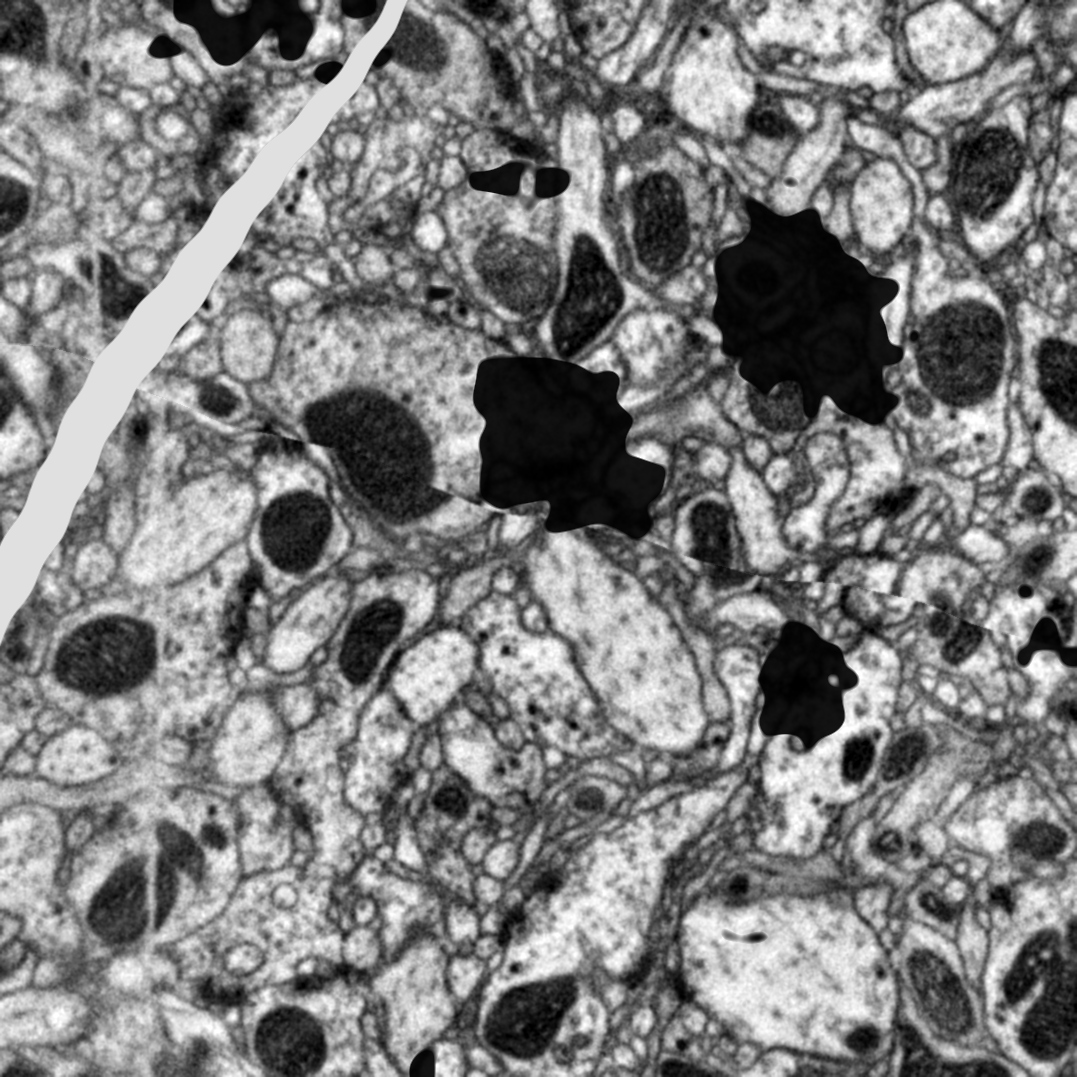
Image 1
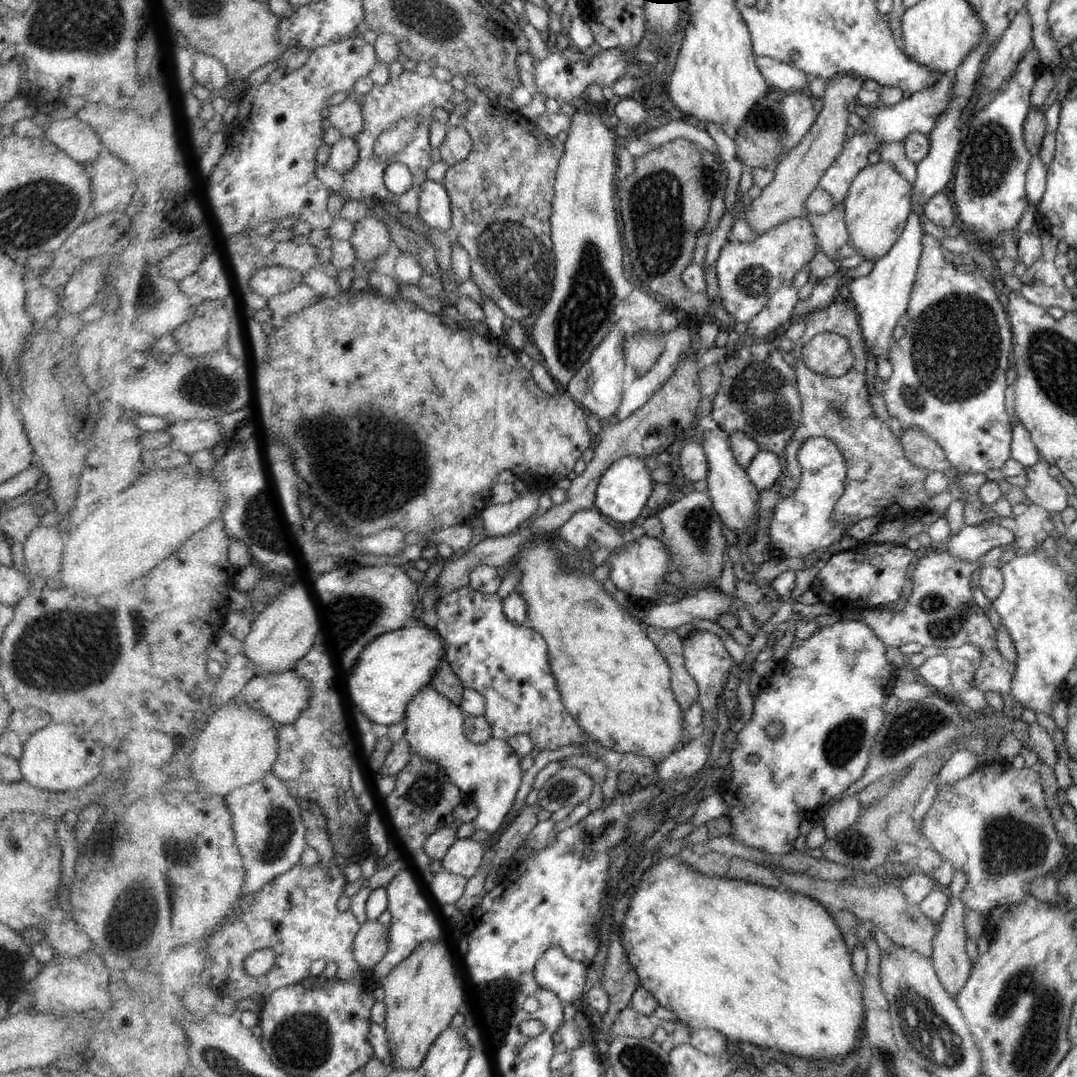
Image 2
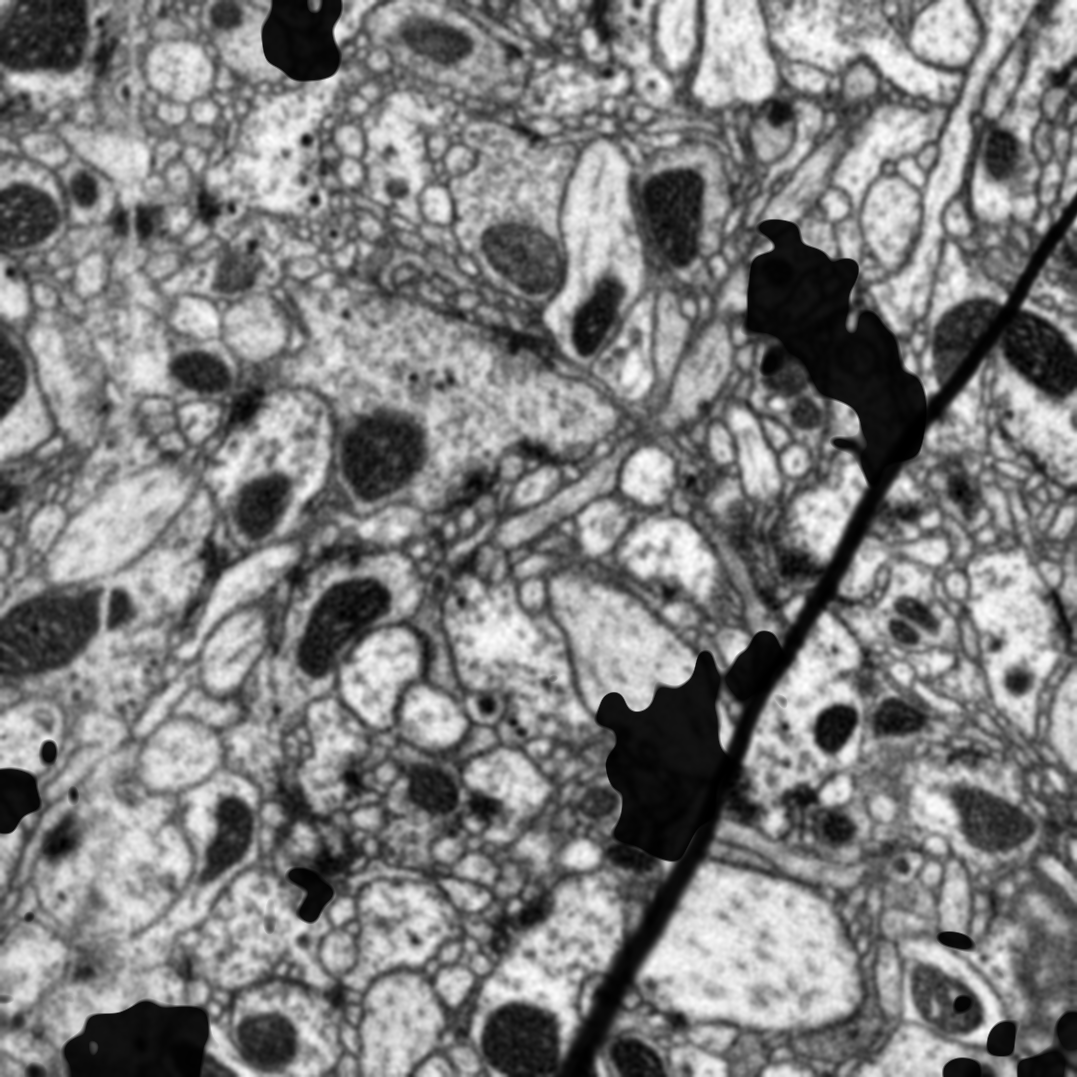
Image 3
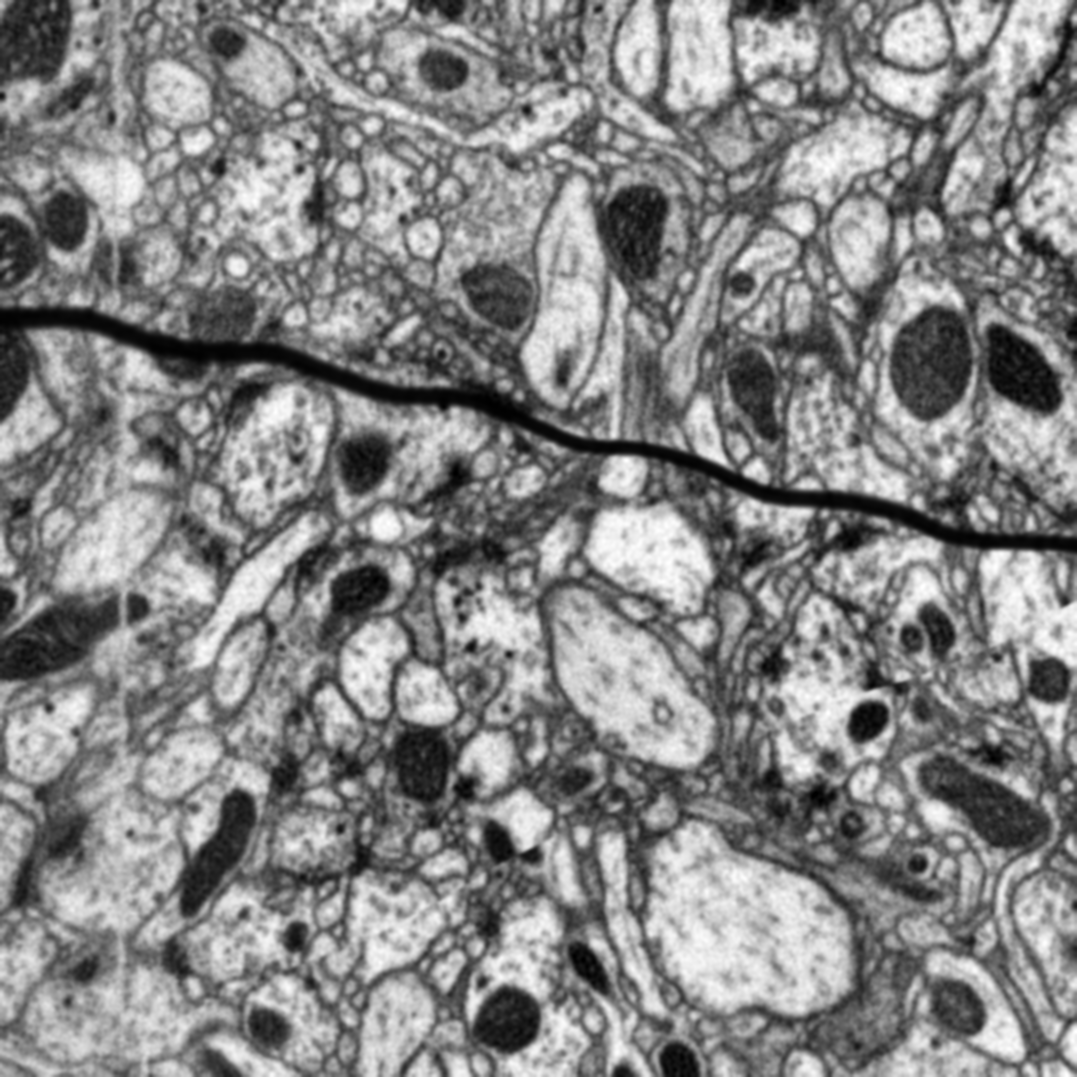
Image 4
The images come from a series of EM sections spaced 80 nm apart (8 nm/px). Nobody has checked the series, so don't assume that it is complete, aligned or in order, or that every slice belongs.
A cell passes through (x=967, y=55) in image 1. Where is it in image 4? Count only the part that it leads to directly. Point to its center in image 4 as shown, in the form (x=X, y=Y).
(x=918, y=38)

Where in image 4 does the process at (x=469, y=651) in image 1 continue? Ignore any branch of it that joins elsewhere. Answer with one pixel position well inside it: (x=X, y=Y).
(x=369, y=659)

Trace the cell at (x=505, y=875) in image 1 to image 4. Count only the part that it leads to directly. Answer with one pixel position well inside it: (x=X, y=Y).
(x=453, y=861)

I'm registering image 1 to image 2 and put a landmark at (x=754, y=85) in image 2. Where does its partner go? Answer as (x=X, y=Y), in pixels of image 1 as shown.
(x=747, y=86)

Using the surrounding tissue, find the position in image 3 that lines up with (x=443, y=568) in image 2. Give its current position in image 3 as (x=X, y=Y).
(x=447, y=558)

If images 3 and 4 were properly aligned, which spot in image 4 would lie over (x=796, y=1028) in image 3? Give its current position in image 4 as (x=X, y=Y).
(x=815, y=1022)

